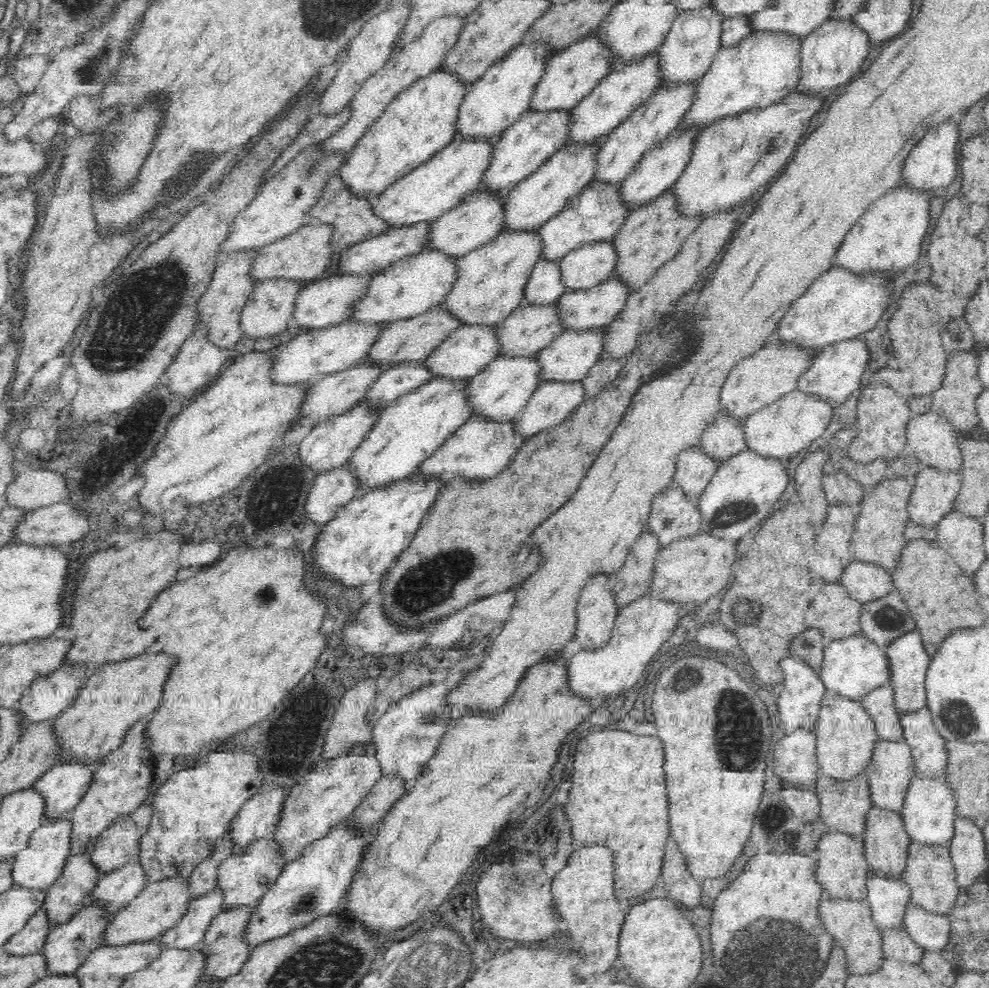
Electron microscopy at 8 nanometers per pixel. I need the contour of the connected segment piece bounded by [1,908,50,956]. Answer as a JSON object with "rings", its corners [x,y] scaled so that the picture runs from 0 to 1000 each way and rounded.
{"rings":[[[40,919],[33,923],[23,938],[20,943],[16,943],[6,952],[6,955],[1,960],[2,964],[12,968],[28,968],[40,965],[44,950],[51,941],[44,920]]]}

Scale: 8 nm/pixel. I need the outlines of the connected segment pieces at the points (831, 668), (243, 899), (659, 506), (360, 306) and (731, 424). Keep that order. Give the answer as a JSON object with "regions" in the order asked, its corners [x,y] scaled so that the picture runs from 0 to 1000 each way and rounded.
{"regions":[[[[870,641],[841,650],[835,649],[833,668],[826,678],[835,697],[843,698],[845,702],[863,710],[870,710],[873,702],[886,695],[900,692],[900,675],[894,655],[887,654]]],[[[275,848],[262,849],[251,854],[245,866],[235,865],[219,877],[218,900],[223,905],[221,923],[231,923],[239,917],[256,917],[279,891],[289,874],[282,866],[282,858]]],[[[683,491],[667,497],[661,504],[652,528],[654,538],[663,544],[667,555],[704,540],[709,528],[704,507],[698,507]]],[[[430,253],[408,260],[376,279],[364,302],[356,306],[356,315],[353,316],[353,322],[350,324],[370,330],[376,328],[389,330],[398,325],[419,322],[435,315],[438,311],[445,310],[461,280],[460,262],[453,261],[450,257]]],[[[726,417],[711,435],[706,451],[720,466],[729,470],[755,454],[750,427]]]]}

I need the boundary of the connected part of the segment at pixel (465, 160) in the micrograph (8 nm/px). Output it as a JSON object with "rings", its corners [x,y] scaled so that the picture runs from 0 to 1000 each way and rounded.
{"rings":[[[459,142],[375,202],[377,219],[388,224],[392,231],[417,230],[445,221],[484,190],[487,176],[495,166],[494,156],[498,146],[488,142]]]}

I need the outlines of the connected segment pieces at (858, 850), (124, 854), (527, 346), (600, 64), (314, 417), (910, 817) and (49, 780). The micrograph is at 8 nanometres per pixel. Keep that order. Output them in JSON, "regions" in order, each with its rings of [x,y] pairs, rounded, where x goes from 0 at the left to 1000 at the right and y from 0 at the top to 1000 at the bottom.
{"regions":[[[[842,838],[839,842],[835,842],[826,846],[824,856],[825,870],[825,893],[832,899],[834,908],[841,910],[865,910],[872,911],[877,904],[876,894],[877,886],[881,880],[877,877],[874,868],[873,851],[871,847],[857,846],[850,842],[846,842]]],[[[131,825],[121,826],[97,847],[89,865],[93,877],[101,885],[109,885],[137,870],[139,850],[146,841],[147,837],[139,836]]],[[[528,308],[518,315],[509,325],[498,330],[503,344],[504,360],[518,360],[522,362],[539,362],[548,352],[554,350],[558,343],[570,335],[561,320],[562,310],[538,311]]],[[[601,32],[594,38],[559,54],[551,63],[550,75],[540,87],[535,101],[535,113],[568,113],[575,112],[585,104],[617,73],[618,55],[608,47]]],[[[368,363],[352,374],[328,380],[319,385],[309,396],[304,410],[300,413],[298,422],[292,427],[292,435],[301,435],[305,431],[313,431],[315,427],[326,428],[332,423],[338,423],[338,421],[352,417],[362,407],[366,406],[372,392],[385,377],[386,374],[379,372],[373,364]]],[[[922,787],[915,800],[911,816],[911,830],[922,851],[939,855],[959,854],[964,845],[966,823],[966,808],[964,800],[952,787]]],[[[55,773],[31,797],[34,803],[43,810],[44,832],[55,832],[66,828],[73,822],[76,814],[87,804],[93,789],[92,781],[94,776],[83,775],[82,773]]]]}

